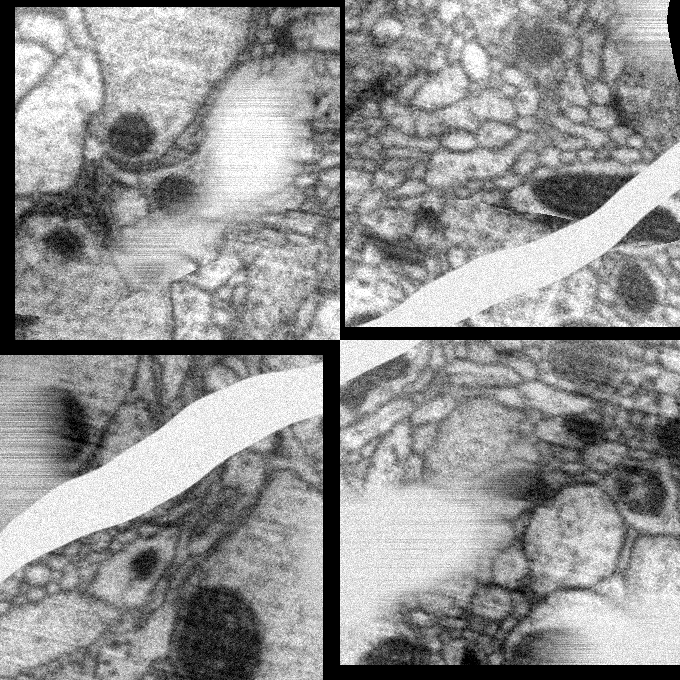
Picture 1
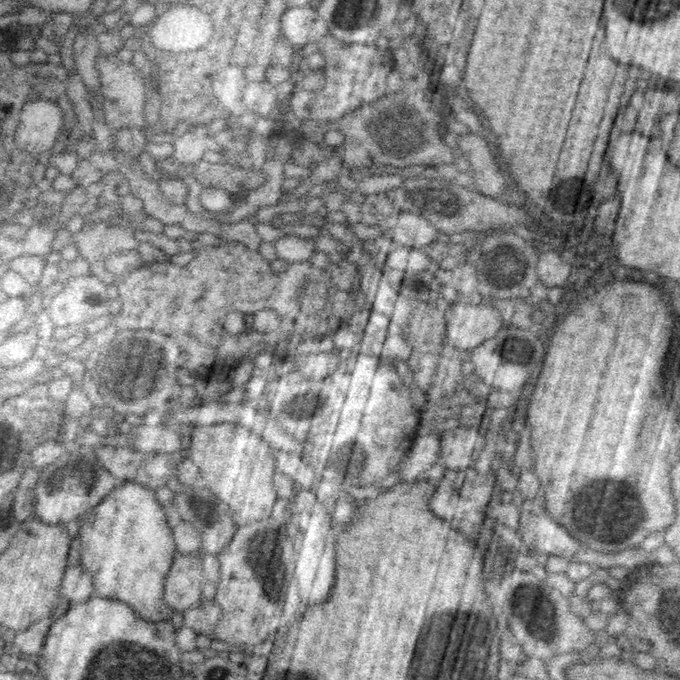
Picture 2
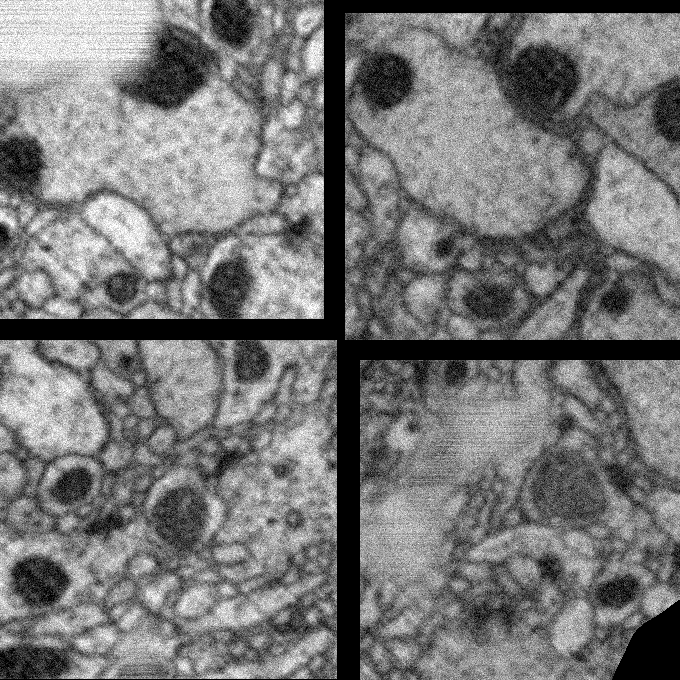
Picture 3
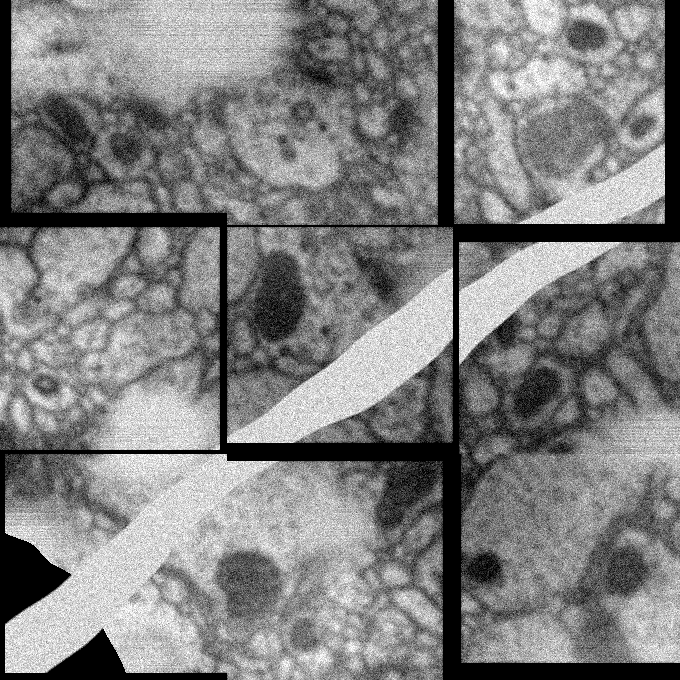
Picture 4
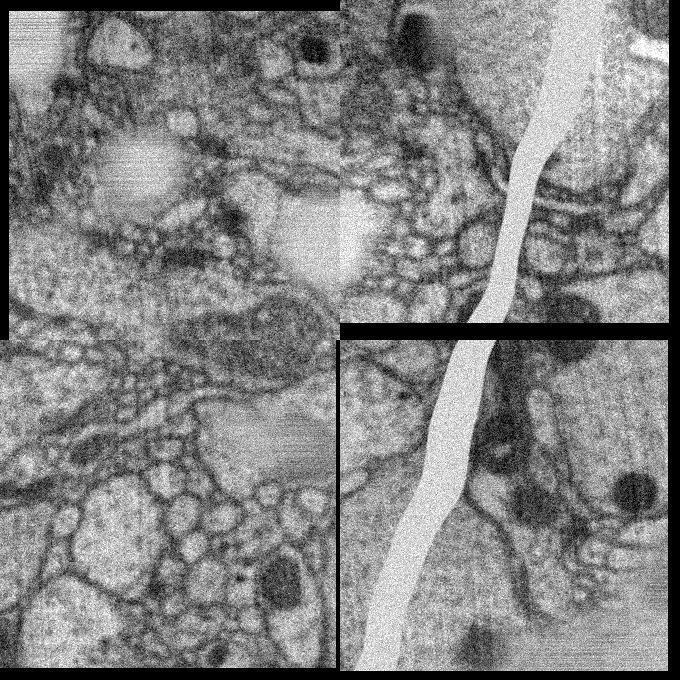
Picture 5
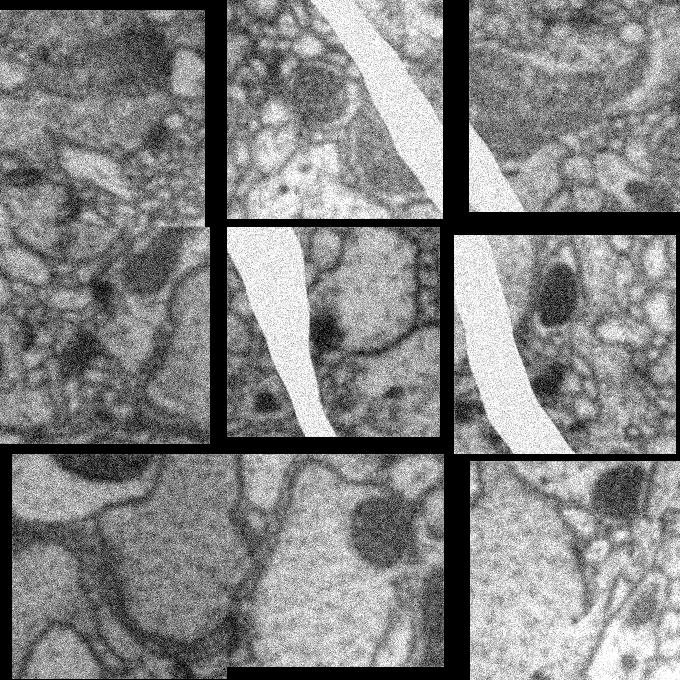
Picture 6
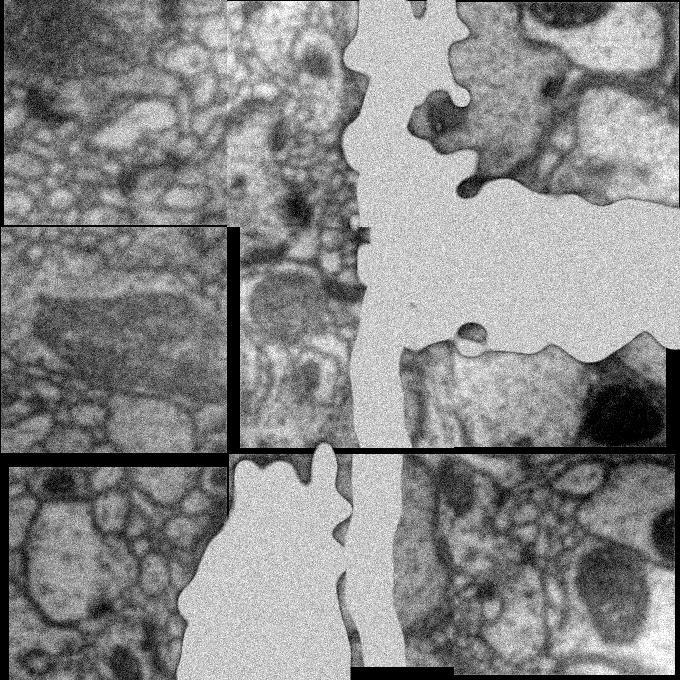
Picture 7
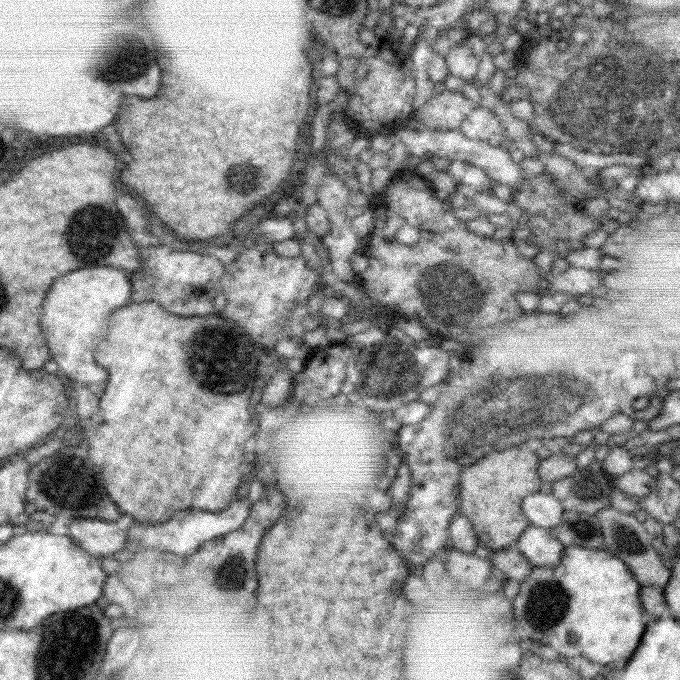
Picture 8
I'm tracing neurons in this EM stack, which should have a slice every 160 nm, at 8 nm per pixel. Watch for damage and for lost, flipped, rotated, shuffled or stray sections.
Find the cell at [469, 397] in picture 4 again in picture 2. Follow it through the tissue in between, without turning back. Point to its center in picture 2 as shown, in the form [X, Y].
[468, 325]

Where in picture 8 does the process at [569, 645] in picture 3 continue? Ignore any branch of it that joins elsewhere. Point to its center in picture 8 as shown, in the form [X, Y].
[480, 124]

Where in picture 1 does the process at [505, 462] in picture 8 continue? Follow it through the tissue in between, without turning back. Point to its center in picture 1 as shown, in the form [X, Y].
[475, 437]

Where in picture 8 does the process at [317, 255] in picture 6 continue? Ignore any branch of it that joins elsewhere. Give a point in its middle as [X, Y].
[539, 546]

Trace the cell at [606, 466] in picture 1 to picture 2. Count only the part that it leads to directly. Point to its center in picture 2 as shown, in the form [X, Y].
[123, 463]

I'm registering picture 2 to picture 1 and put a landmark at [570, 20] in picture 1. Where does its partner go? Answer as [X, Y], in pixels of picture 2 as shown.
[121, 62]

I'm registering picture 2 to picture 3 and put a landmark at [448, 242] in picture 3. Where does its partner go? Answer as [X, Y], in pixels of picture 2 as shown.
[521, 355]

